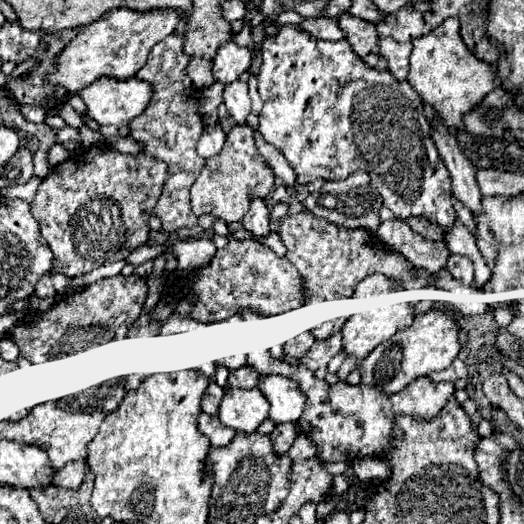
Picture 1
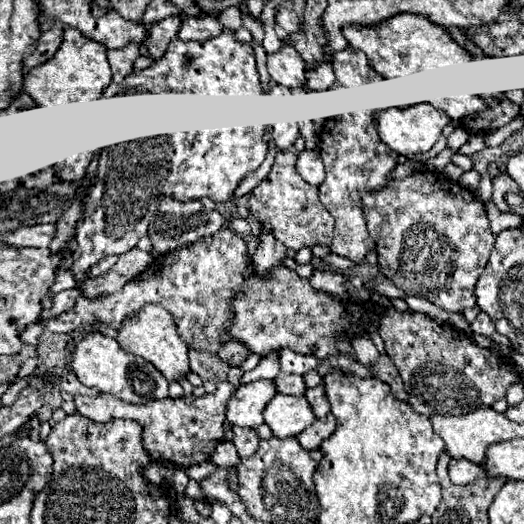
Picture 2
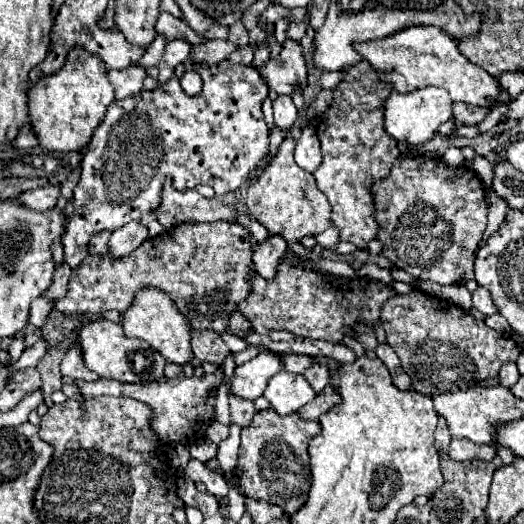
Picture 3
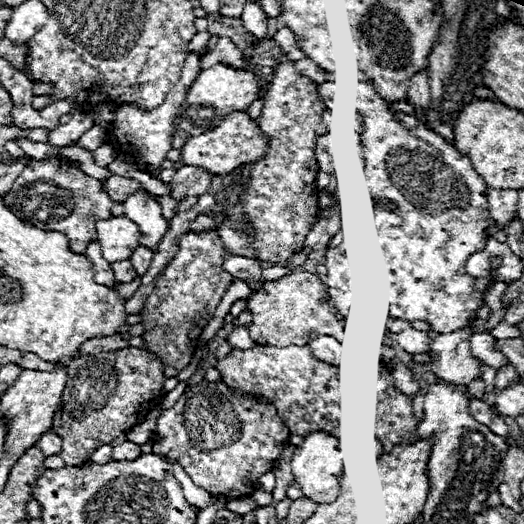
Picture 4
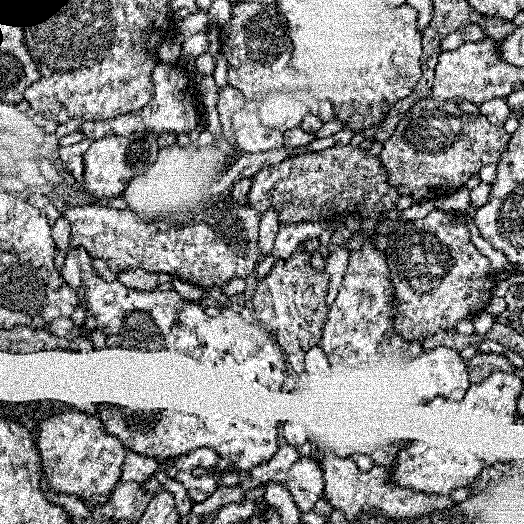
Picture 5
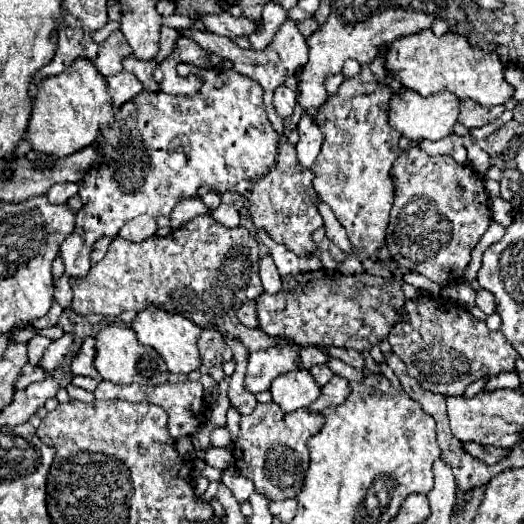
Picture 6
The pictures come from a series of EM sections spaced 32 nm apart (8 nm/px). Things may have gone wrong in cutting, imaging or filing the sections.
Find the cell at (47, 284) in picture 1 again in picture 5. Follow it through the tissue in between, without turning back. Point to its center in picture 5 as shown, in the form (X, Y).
(480, 195)

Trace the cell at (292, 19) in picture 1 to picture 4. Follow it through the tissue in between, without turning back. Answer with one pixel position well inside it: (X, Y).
(502, 331)

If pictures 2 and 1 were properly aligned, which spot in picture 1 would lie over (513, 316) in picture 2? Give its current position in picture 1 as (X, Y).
(14, 281)

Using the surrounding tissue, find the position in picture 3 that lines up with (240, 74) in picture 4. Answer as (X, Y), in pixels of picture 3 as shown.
(90, 343)

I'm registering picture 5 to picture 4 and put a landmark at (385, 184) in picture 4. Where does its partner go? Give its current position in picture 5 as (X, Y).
(156, 310)

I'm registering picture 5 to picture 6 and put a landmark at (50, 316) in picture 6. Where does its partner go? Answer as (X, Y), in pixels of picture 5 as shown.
(47, 205)

